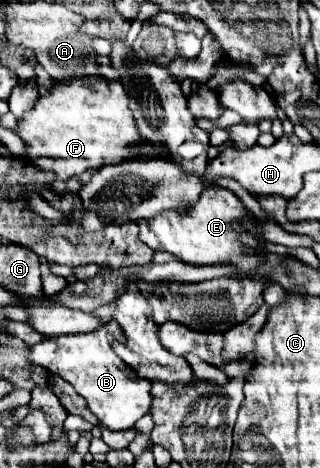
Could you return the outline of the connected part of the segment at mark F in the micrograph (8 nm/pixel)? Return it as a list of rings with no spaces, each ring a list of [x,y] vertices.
[[[78,76],[66,84],[56,84],[50,92],[40,96],[34,110],[18,120],[16,134],[26,140],[26,154],[30,158],[52,158],[54,164],[42,168],[52,170],[62,180],[108,164],[122,164],[134,158],[134,150],[144,146],[144,138],[140,136],[130,110],[128,90],[120,80],[98,76]]]

